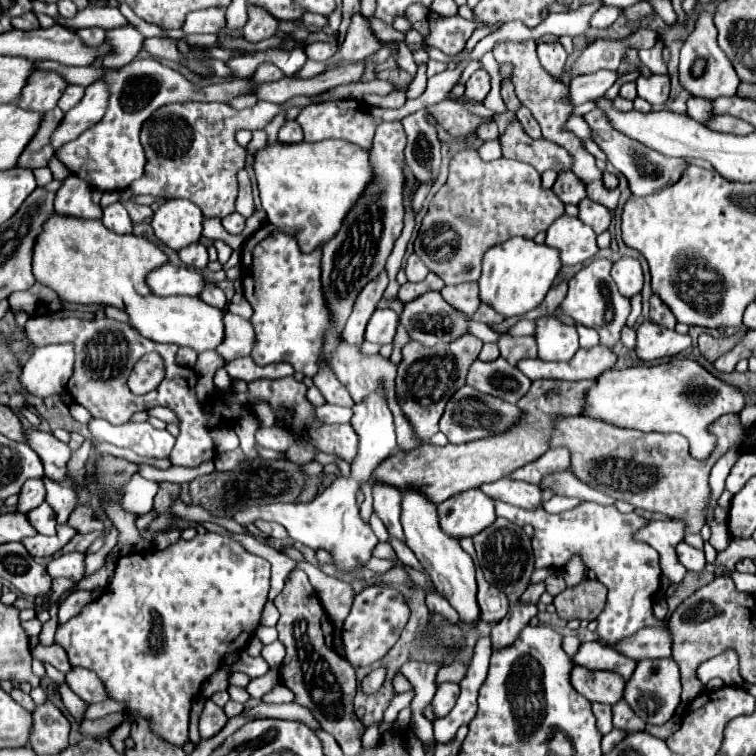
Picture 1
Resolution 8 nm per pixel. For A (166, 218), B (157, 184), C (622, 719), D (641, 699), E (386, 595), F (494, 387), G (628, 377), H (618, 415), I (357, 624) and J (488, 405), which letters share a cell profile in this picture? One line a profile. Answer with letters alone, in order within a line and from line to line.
A
B
C
D
E I
F
G H
J

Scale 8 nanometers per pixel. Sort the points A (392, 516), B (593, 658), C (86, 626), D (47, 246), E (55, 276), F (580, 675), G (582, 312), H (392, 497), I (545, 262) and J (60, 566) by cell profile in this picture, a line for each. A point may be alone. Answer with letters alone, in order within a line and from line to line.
A H
B
C
D E
F
G
I
J

